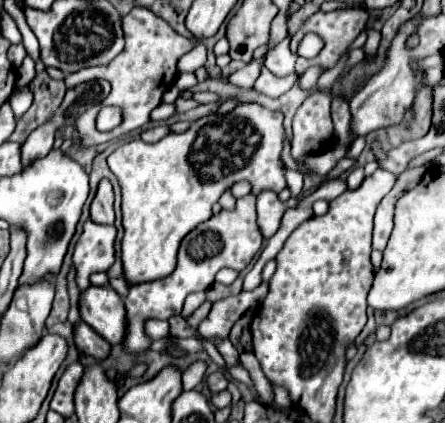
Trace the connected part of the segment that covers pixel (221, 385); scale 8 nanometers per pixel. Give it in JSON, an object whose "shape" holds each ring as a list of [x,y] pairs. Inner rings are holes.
{"shape":[[[218,370],[218,372],[214,372],[214,374],[208,374],[208,376],[206,376],[206,382],[208,382],[208,388],[210,388],[212,392],[220,392],[220,390],[224,390],[226,384],[228,384],[228,380],[226,380],[226,376],[224,376],[222,370]]]}

